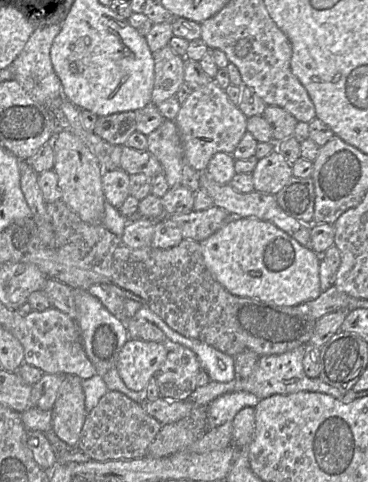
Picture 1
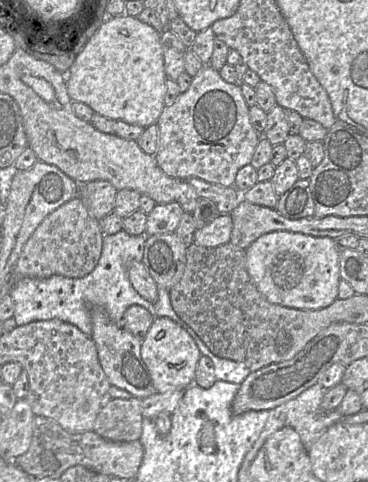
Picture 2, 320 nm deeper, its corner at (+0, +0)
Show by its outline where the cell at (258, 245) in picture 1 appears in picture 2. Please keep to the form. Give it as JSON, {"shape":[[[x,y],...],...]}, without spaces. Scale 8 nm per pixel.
{"shape":[[[289,231],[263,234],[245,249],[248,274],[262,296],[272,304],[300,310],[323,309],[338,298],[339,252],[333,238]]]}

